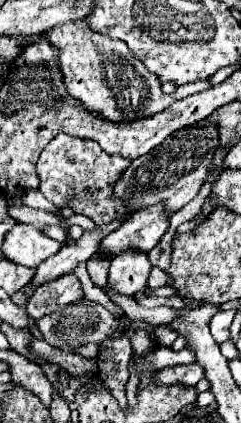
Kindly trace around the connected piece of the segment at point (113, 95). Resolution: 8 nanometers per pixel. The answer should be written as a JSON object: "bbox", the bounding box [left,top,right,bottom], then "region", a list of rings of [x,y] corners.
{"bbox":[41,20,212,120],"region":[[[85,20],[57,24],[41,36],[59,50],[55,62],[71,96],[81,100],[89,110],[99,112],[99,116],[105,116],[105,120],[147,118],[165,110],[169,104],[173,104],[173,100],[180,100],[212,86],[205,79],[179,86],[173,94],[163,94],[157,76],[151,76],[151,72],[139,60],[135,60],[135,56],[131,56],[129,48],[125,48],[121,40],[113,40],[105,34],[95,32]]]}

